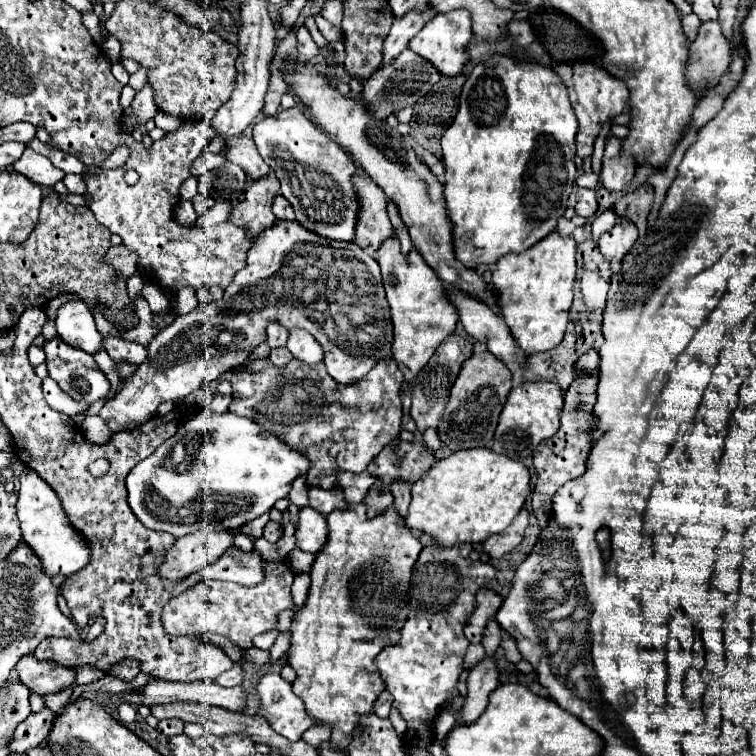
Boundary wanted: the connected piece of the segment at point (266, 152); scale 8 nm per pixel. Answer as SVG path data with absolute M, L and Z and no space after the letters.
M299 106L257 122L253 126L253 140L263 160L281 180L281 194L291 202L297 222L331 240L353 240L355 214L359 208L351 186L351 174L355 170L339 144L319 130Z

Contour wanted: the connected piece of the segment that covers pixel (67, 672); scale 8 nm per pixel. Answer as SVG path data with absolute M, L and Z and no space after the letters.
M23 656L17 662L15 672L19 680L31 692L37 692L37 694L49 694L49 692L63 690L71 686L75 680L73 668L65 668L55 662L47 662L47 660L37 660L33 656Z

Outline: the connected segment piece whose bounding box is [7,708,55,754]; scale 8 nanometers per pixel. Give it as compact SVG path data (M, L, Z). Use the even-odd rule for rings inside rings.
M45 708L39 714L29 714L29 718L25 722L17 724L13 738L7 744L9 752L21 752L23 754L29 748L39 746L47 738L53 720L55 720L55 712L51 712L49 708Z

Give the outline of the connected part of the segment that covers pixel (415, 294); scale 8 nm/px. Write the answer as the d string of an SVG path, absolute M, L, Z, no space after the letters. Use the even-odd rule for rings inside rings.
M397 236L383 240L375 254L381 274L383 286L387 292L387 300L391 306L391 320L393 320L393 358L399 364L405 380L413 384L415 374L429 362L435 354L437 346L455 332L459 322L457 308L451 306L451 298L437 278L433 268L423 260L417 250L411 250L407 256L401 252L401 242Z

